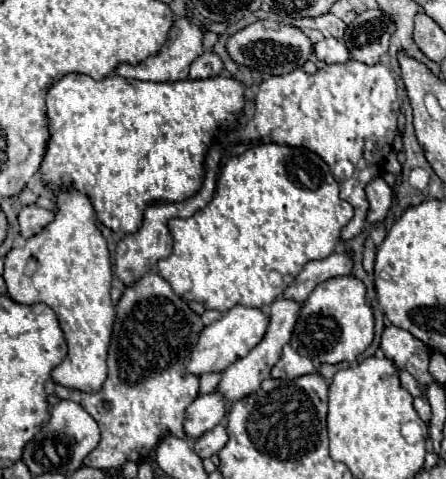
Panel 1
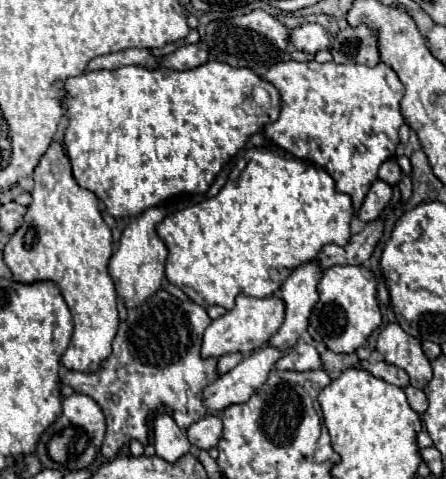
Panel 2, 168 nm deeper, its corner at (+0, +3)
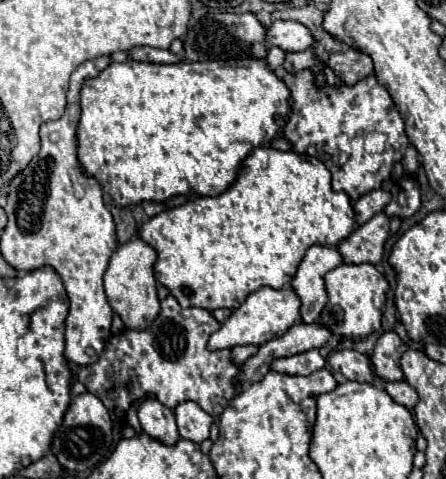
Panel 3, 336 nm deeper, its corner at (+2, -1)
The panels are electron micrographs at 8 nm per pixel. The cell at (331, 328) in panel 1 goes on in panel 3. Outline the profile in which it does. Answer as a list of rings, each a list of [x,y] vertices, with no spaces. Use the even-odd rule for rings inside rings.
[[[341,264],[325,274],[329,302],[321,312],[321,324],[339,338],[365,338],[381,326],[381,310],[387,298],[387,278],[373,264]]]

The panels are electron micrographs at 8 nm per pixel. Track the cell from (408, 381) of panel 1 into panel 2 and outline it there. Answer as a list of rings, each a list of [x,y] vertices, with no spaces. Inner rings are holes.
[[[359,362],[361,368],[369,370],[373,376],[385,380],[387,384],[393,384],[393,386],[399,386],[399,388],[405,388],[409,386],[409,376],[407,372],[403,372],[401,368],[393,366],[393,364],[387,364],[387,362],[377,362],[377,364],[369,364],[369,362]]]

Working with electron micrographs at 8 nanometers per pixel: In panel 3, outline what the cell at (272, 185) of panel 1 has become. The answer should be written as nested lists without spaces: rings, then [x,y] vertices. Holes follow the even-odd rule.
[[[259,146],[243,162],[237,182],[223,194],[201,196],[165,210],[145,222],[139,236],[157,252],[153,266],[155,278],[175,296],[175,300],[183,308],[199,306],[213,312],[217,308],[239,308],[245,302],[245,296],[257,292],[261,286],[283,288],[291,284],[307,248],[313,244],[339,244],[353,232],[353,222],[355,212],[349,196],[345,196],[345,192],[333,192],[331,172],[321,160]]]

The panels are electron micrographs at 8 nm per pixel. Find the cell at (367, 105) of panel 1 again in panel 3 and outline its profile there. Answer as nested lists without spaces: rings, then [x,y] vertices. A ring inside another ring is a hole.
[[[311,70],[285,74],[283,80],[293,96],[291,118],[283,130],[285,138],[293,144],[293,150],[319,158],[333,174],[333,190],[347,192],[351,200],[357,200],[365,192],[381,188],[383,180],[391,176],[393,164],[403,158],[409,140],[405,136],[405,124],[389,92],[375,80],[375,76],[367,76],[355,86],[343,84],[339,90],[333,86],[319,90],[315,86],[315,74]],[[375,130],[389,136],[383,154],[369,154],[363,148],[365,134],[371,134]]]

